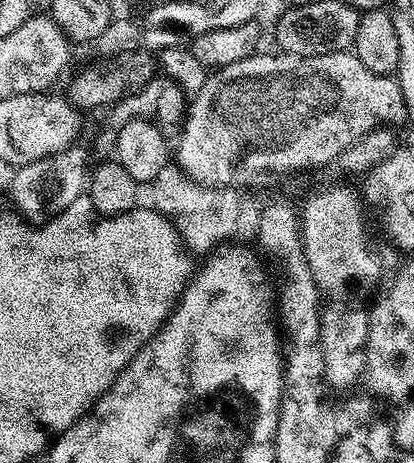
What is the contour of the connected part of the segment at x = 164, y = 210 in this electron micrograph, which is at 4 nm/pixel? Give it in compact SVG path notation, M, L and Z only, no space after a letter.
M170 163L151 183L152 189L152 206L171 222L192 256L208 256L214 249L234 238L231 236L236 233L241 219L240 192L236 188L197 185L176 164Z

